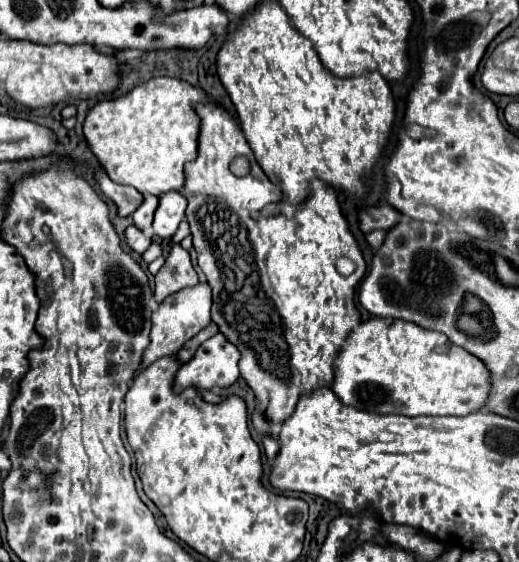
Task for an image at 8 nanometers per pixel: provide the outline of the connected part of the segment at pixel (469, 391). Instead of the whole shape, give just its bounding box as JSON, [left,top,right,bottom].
[333,318,491,416]

